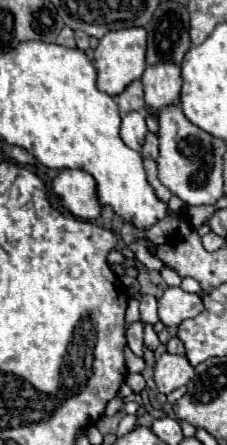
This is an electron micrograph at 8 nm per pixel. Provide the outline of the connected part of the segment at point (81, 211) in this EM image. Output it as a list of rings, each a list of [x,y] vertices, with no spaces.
[[[63,170],[53,180],[53,190],[61,204],[77,218],[95,220],[103,212],[101,202],[97,202],[97,182],[83,170]]]

